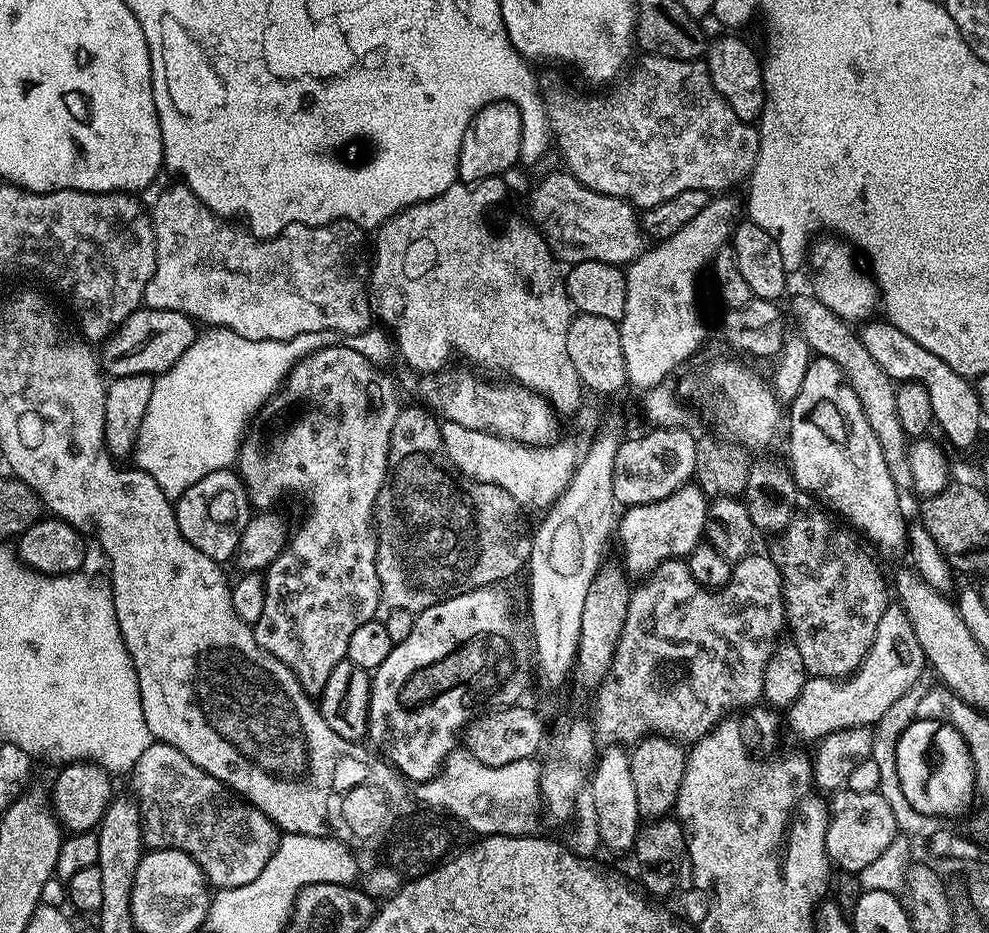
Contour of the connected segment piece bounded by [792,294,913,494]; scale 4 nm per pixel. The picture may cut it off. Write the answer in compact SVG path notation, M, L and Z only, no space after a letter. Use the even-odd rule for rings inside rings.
M811 294L796 296L792 300L792 312L796 315L798 334L806 338L806 342L812 347L813 353L822 358L830 358L838 370L850 382L854 394L858 394L858 402L862 402L862 410L866 414L866 422L870 422L870 430L874 430L874 438L882 446L882 458L886 460L886 466L890 470L890 478L894 478L894 486L901 494L911 493L912 475L910 474L910 462L908 458L908 446L910 438L902 430L902 424L898 422L898 406L896 405L896 384L870 358L866 346L862 346L857 329L849 321L842 319L830 306L822 306L822 302Z

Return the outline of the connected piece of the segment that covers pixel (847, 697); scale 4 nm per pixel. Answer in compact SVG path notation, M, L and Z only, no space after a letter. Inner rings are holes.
M889 606L884 609L882 618L878 622L878 630L874 634L874 642L870 646L870 650L866 654L863 664L856 669L855 673L847 678L841 678L839 680L831 680L825 676L809 676L808 681L802 686L802 694L798 694L798 698L792 704L792 707L787 709L786 712L786 728L793 732L800 740L812 740L811 742L818 742L826 734L834 734L834 730L839 728L862 728L865 726L872 726L876 723L876 720L882 718L884 711L889 708L892 703L894 703L899 696L902 696L904 692L910 690L912 687L919 685L921 683L920 675L923 674L925 668L926 672L926 661L924 659L924 651L922 646L918 646L918 638L914 638L914 630L910 626L910 622L904 614L904 609L899 606Z

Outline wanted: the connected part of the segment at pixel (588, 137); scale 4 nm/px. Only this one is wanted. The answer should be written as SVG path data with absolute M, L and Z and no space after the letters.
M647 54L641 55L640 65L637 66L636 69L633 67L631 69L632 77L629 78L628 81L625 82L621 88L613 87L611 90L613 92L608 92L605 96L592 96L589 100L579 100L576 96L571 96L568 92L563 92L562 89L556 88L552 93L547 93L544 96L544 108L548 112L548 121L550 122L550 126L552 127L552 134L554 137L555 147L558 149L560 147L560 152L564 155L564 164L563 167L567 169L567 171L572 173L574 178L578 178L578 182L582 182L588 188L593 188L594 190L598 190L602 194L610 194L614 198L622 198L623 200L628 201L629 204L635 206L640 210L647 210L649 208L653 208L654 206L658 206L662 202L666 202L670 198L674 198L674 194L682 194L682 190L698 190L702 189L703 192L709 194L720 194L725 190L732 190L728 188L732 188L735 186L739 180L747 181L752 174L752 167L756 164L756 159L758 158L758 146L760 145L760 134L759 131L749 121L743 120L742 118L738 118L738 114L734 114L734 110L730 105L726 102L726 98L722 98L722 94L718 94L718 90L714 86L714 82L710 78L710 74L708 73L707 67L703 63L697 62L695 60L675 60L674 58L666 58L665 56L650 56Z

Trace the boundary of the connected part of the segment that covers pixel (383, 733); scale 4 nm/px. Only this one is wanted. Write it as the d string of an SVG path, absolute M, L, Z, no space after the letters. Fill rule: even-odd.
M492 586L472 588L469 592L443 600L441 604L430 606L427 610L429 617L453 616L456 620L446 621L441 632L428 632L425 636L423 627L418 626L410 630L410 638L406 638L406 642L401 644L393 644L386 662L382 662L382 666L375 669L368 698L367 739L372 740L371 747L387 760L405 781L427 782L436 777L449 752L457 747L458 737L477 716L521 703L522 698L514 698L512 694L508 696L508 688L502 684L506 676L498 678L494 676L494 672L490 678L492 684L486 690L486 706L476 706L476 690L468 690L470 686L458 690L460 696L456 698L456 704L452 704L452 694L444 696L444 692L440 692L444 690L446 680L442 678L442 682L436 682L436 658L442 658L442 654L446 654L450 646L456 646L456 642L472 642L488 630L500 630L506 626L526 630L521 618L508 612L503 594L496 591L500 590Z

